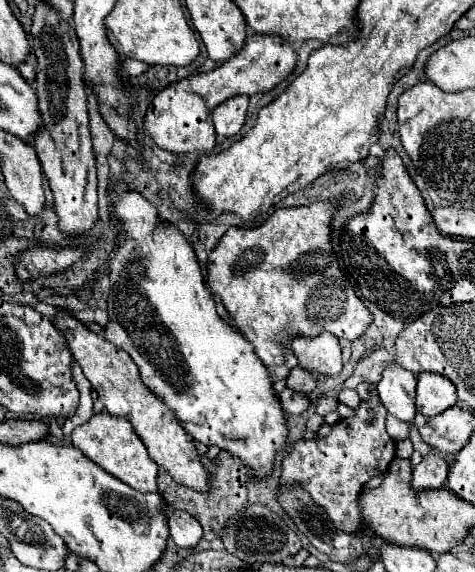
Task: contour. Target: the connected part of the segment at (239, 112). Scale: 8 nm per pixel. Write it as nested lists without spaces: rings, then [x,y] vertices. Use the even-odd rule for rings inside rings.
[[[239,94],[239,96],[233,96],[225,102],[221,102],[213,110],[213,124],[215,124],[215,130],[219,136],[231,138],[241,130],[241,126],[245,122],[247,104],[249,104],[249,96]]]

